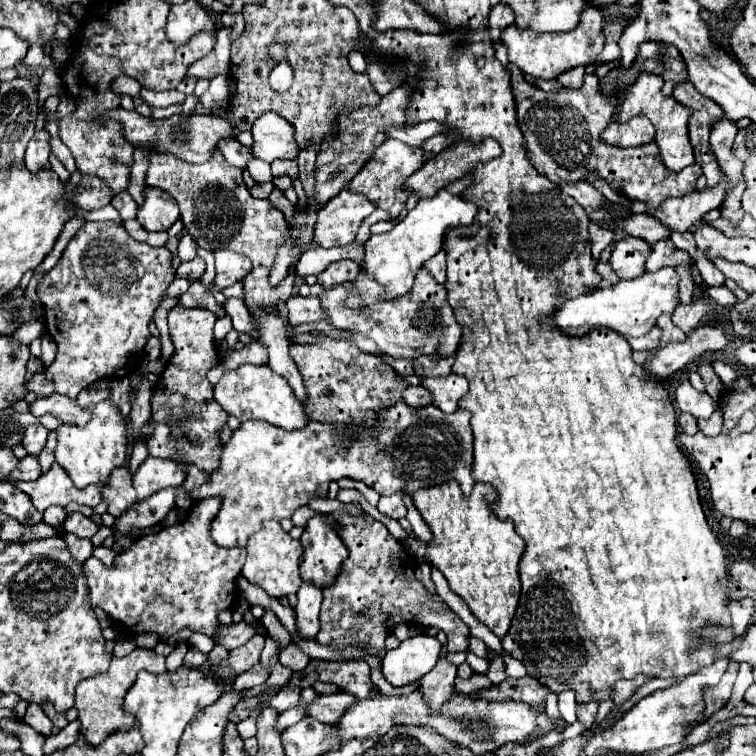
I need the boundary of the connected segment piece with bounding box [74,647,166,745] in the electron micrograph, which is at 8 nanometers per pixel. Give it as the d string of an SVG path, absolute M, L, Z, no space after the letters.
M138 647L126 657L112 657L110 669L106 673L102 673L100 677L82 681L76 687L76 705L74 707L78 709L78 721L82 723L82 735L88 739L90 745L100 745L108 735L132 729L134 719L128 717L126 713L122 713L120 705L124 701L126 691L136 681L138 671L144 671L144 669L166 669L164 655L158 655L152 649L148 651L148 649Z

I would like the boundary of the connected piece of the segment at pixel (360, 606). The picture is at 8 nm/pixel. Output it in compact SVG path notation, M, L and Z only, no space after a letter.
M334 511L336 519L342 523L340 537L348 549L348 559L342 563L342 571L336 581L324 587L324 601L320 609L320 633L318 643L324 645L374 645L384 655L384 639L392 633L398 623L414 623L424 627L436 627L448 637L448 651L468 651L468 627L462 619L448 609L446 603L436 603L416 577L412 577L414 563L408 551L392 537L386 525L376 519L352 517L346 511Z

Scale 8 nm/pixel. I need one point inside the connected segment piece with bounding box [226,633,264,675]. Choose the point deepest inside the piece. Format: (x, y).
(241, 659)

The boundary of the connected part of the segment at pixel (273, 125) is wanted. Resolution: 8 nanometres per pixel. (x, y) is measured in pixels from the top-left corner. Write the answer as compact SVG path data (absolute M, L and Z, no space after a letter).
M264 113L252 127L254 143L250 147L256 159L272 163L276 159L296 159L298 149L294 129L278 113Z

